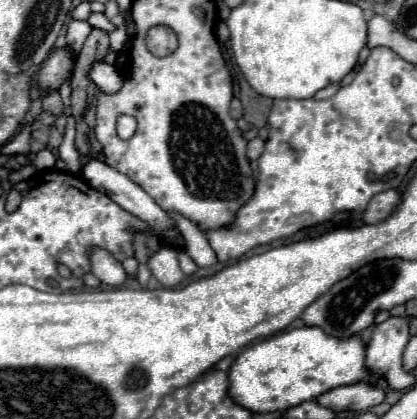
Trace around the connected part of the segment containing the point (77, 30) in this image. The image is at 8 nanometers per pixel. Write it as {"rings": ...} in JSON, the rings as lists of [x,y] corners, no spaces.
{"rings":[[[72,20],[72,22],[70,22],[68,34],[66,34],[66,38],[68,38],[68,46],[66,46],[66,48],[68,48],[68,52],[70,52],[72,58],[78,56],[78,52],[80,52],[80,48],[82,48],[84,40],[88,38],[90,30],[92,30],[92,26],[90,26],[88,22],[84,22],[84,20]]]}

